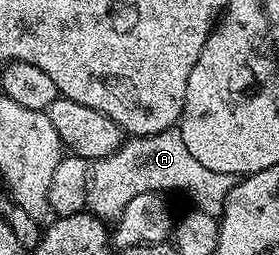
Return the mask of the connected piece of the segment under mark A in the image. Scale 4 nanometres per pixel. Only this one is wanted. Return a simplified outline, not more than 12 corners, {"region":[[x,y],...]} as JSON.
{"region":[[181,129],[127,137],[88,174],[89,213],[179,190],[221,219],[239,175],[212,172]]}

